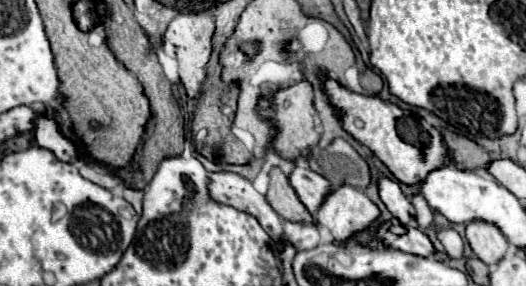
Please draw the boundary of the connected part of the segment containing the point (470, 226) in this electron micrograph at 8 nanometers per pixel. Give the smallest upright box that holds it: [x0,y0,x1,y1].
[466,220,510,266]

